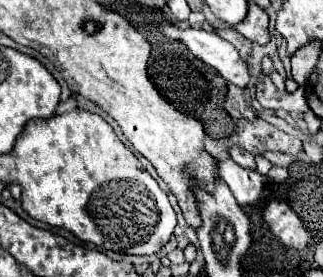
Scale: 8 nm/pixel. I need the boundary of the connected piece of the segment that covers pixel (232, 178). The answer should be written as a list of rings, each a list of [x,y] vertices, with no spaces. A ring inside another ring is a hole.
[[[231,159],[219,161],[219,177],[229,185],[239,205],[253,205],[259,201],[265,187],[265,177],[257,171],[245,169]]]

